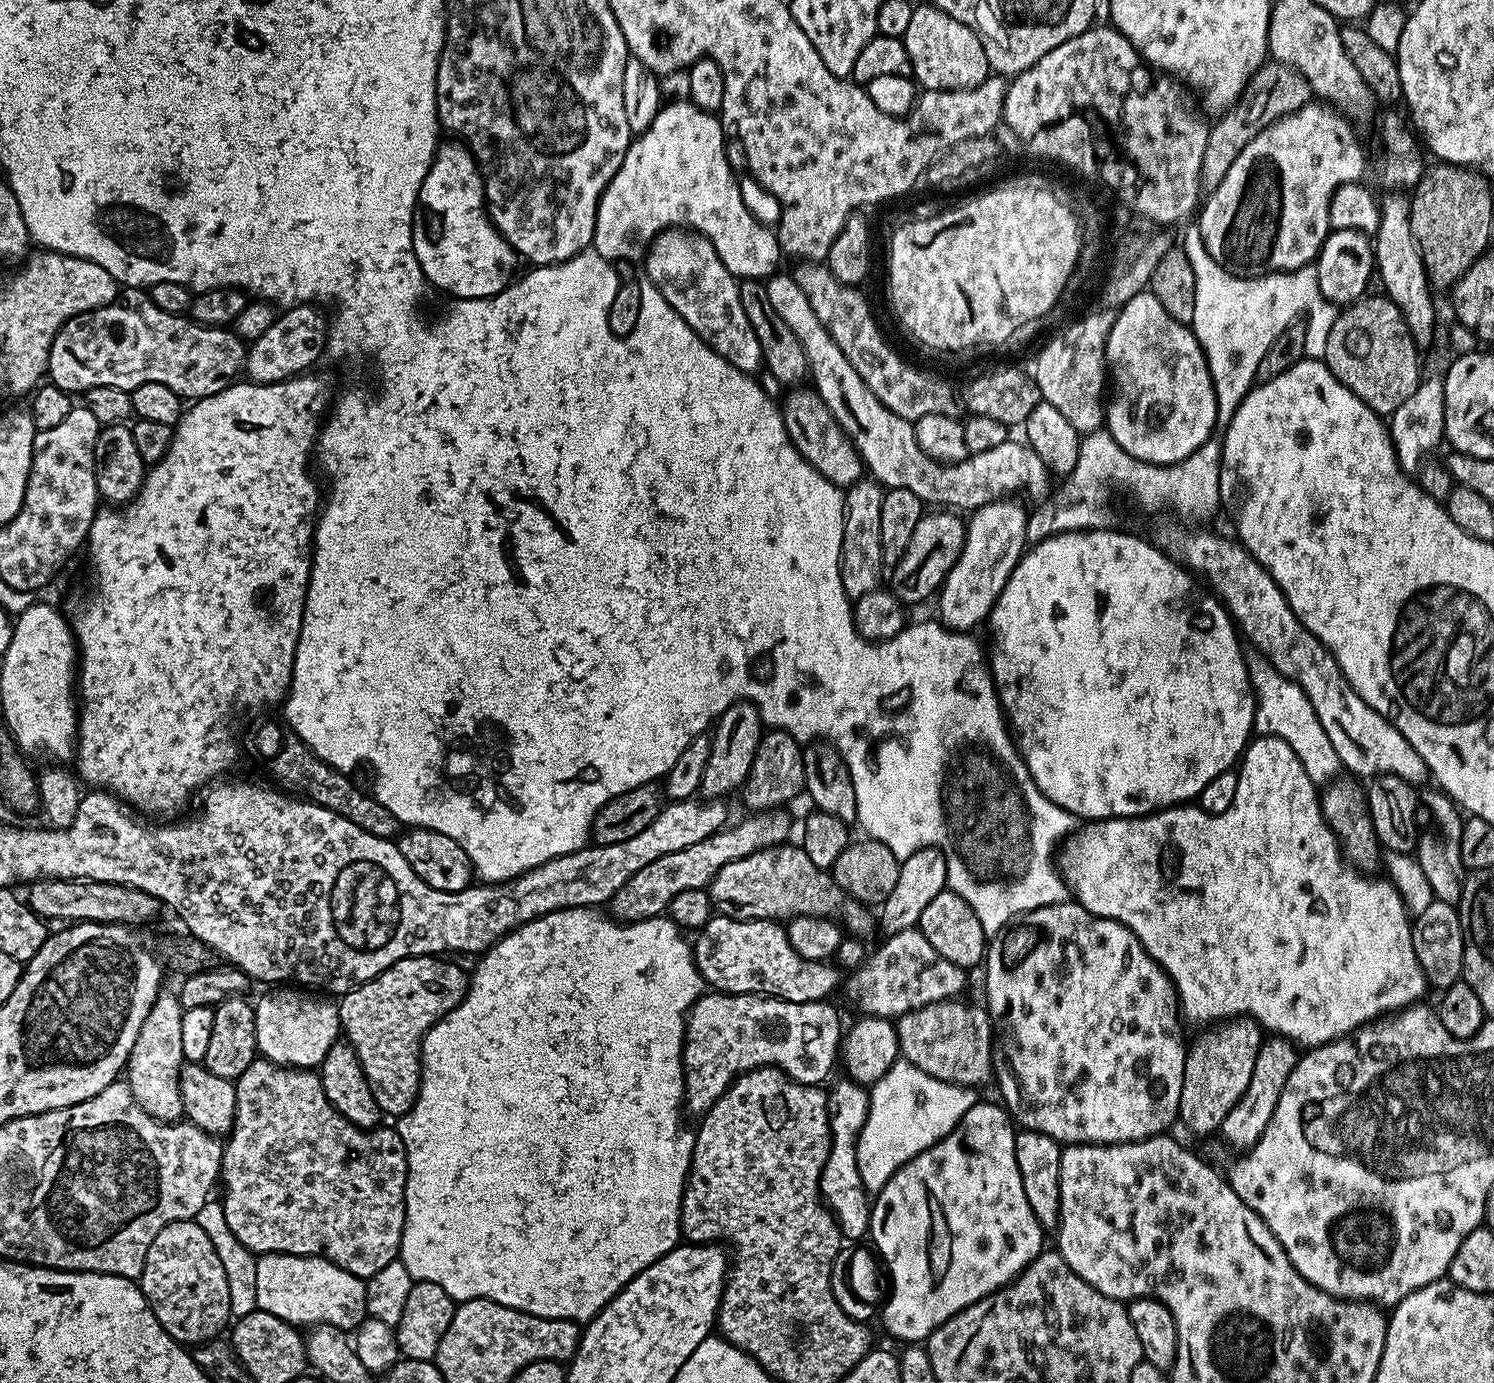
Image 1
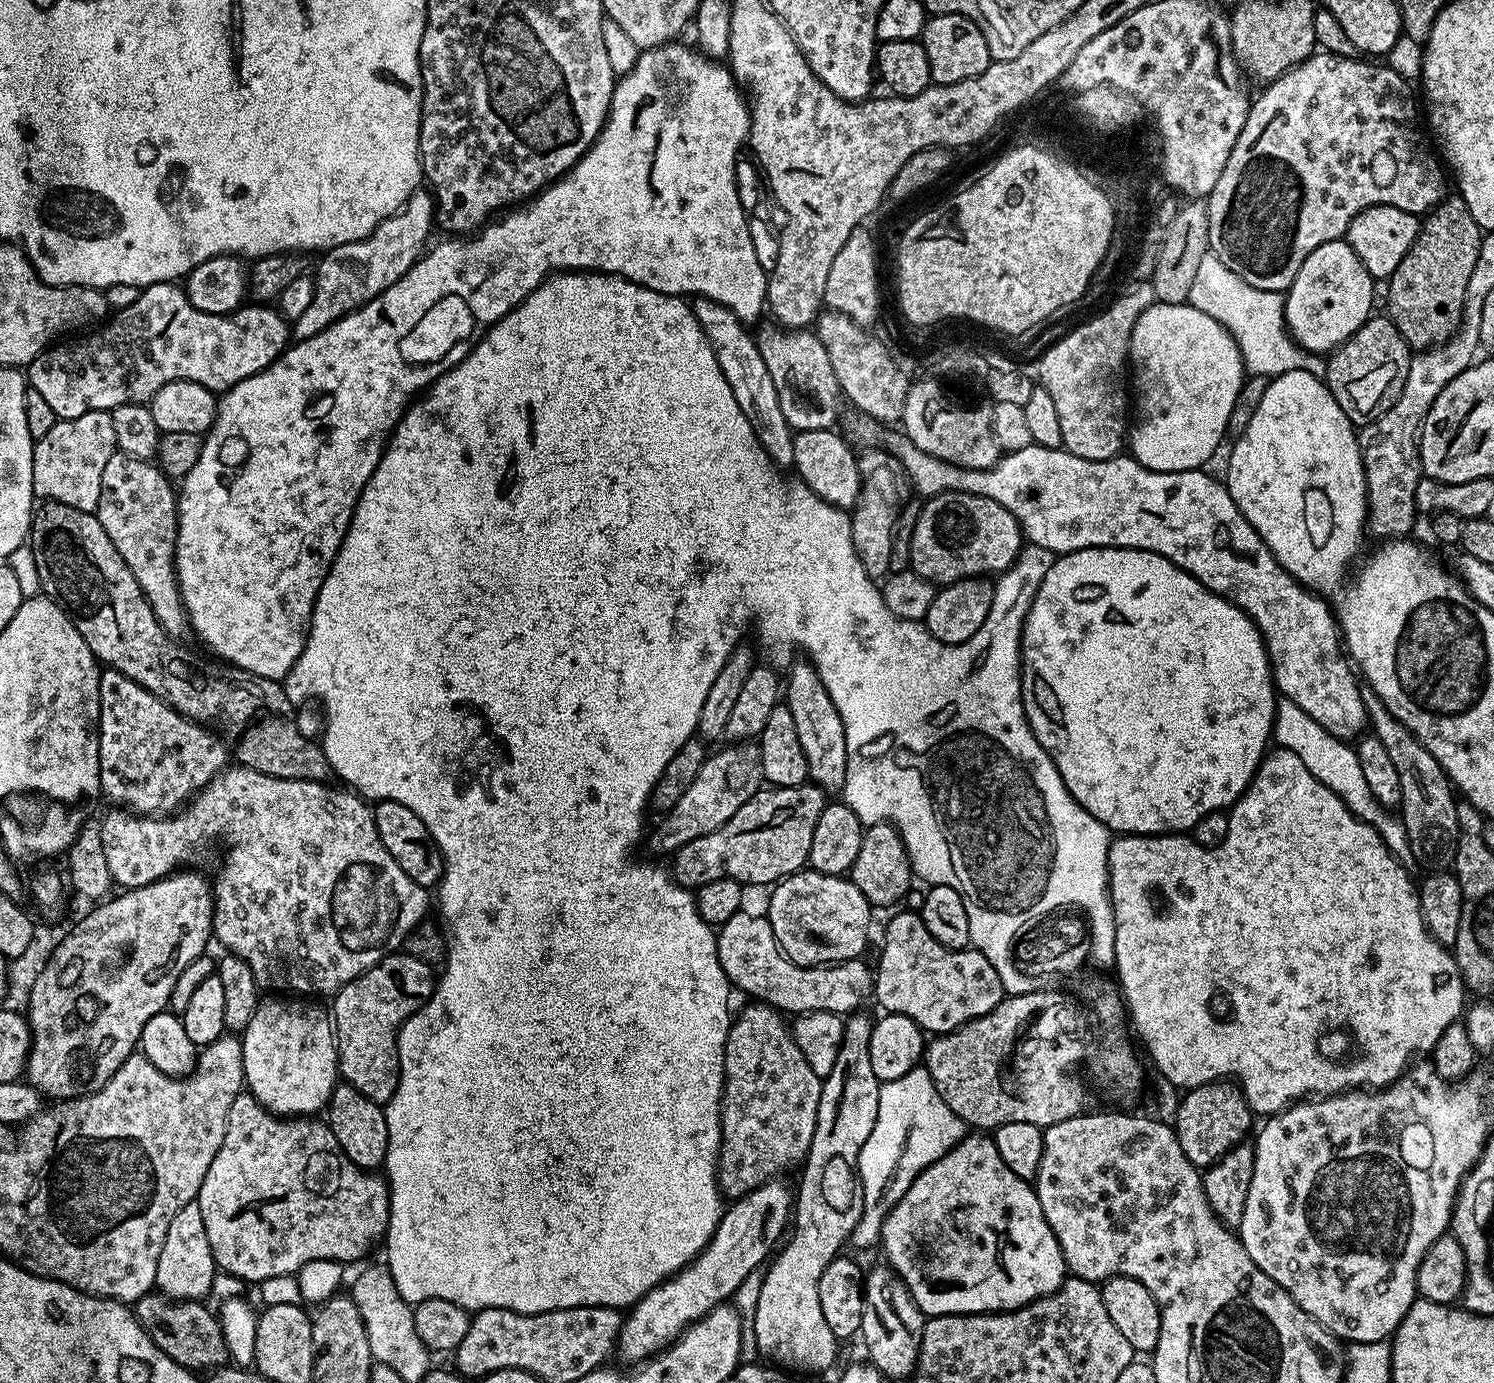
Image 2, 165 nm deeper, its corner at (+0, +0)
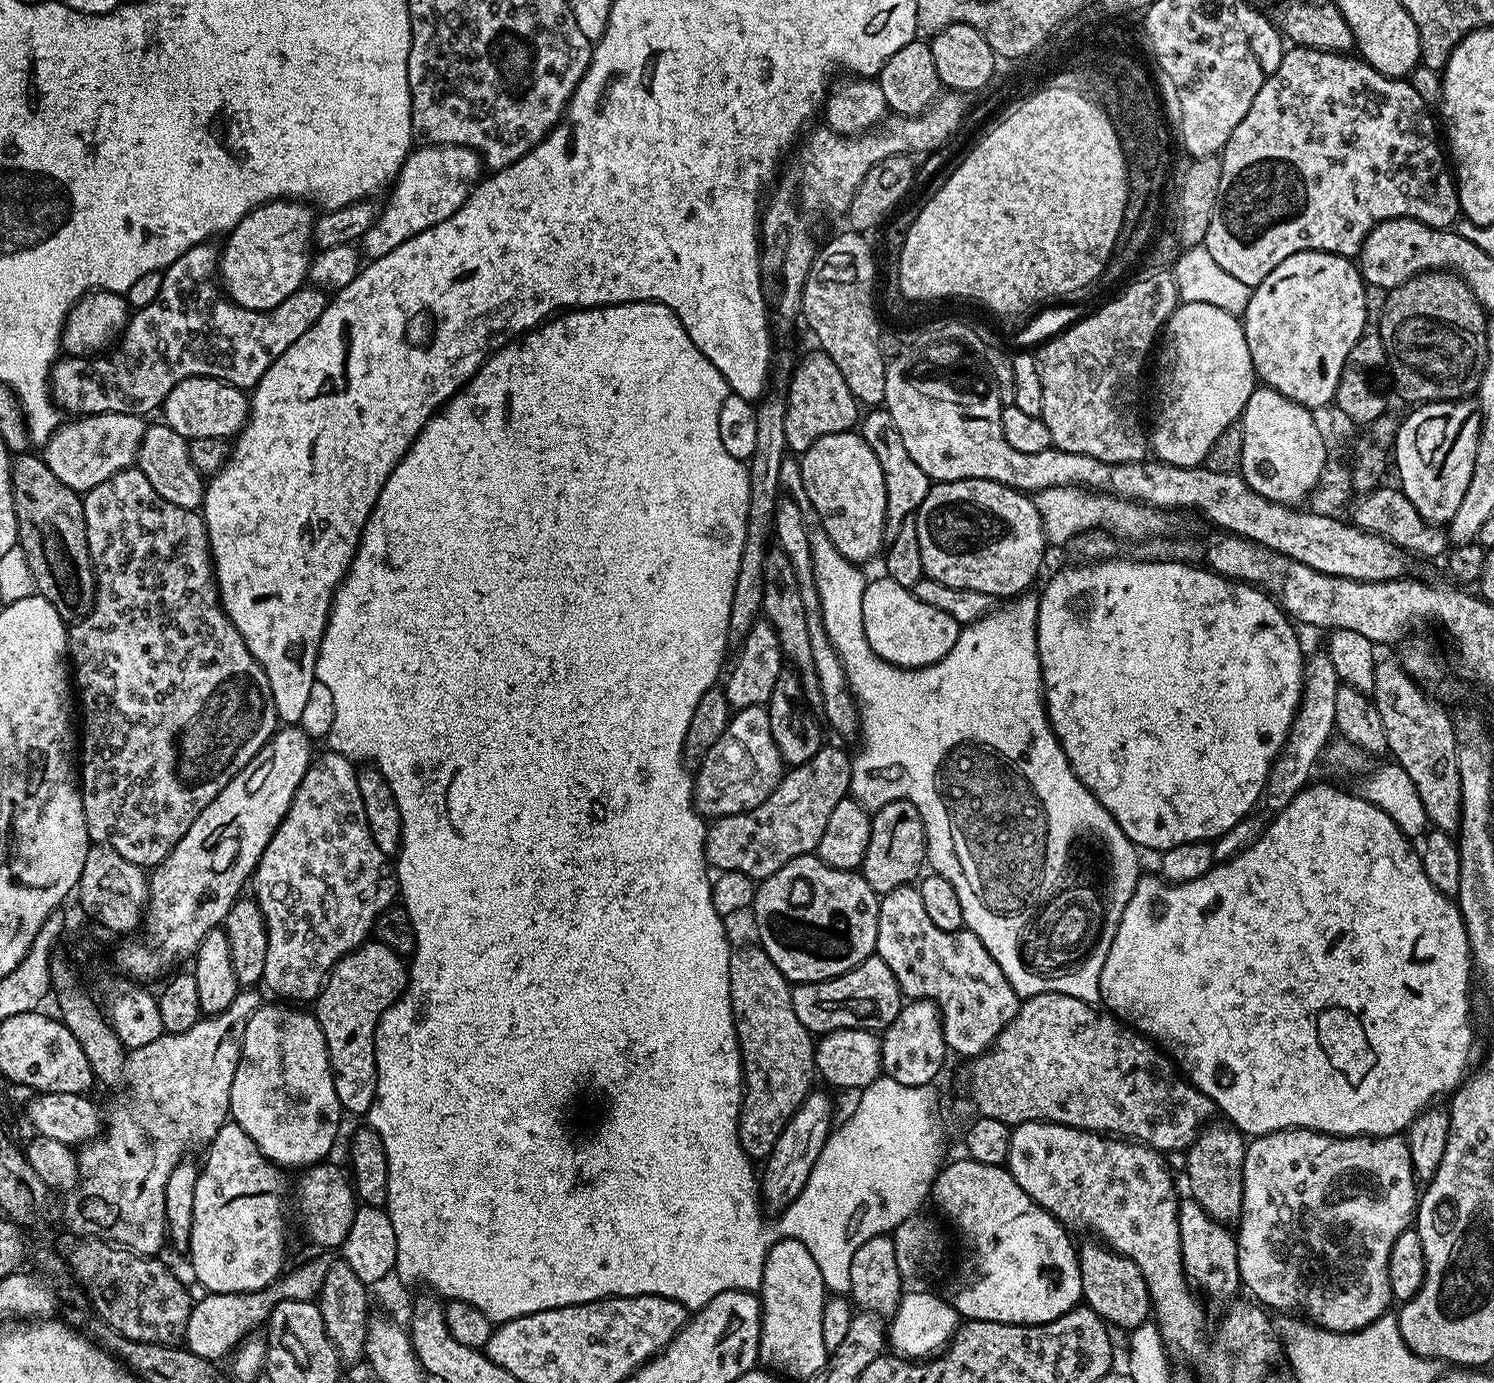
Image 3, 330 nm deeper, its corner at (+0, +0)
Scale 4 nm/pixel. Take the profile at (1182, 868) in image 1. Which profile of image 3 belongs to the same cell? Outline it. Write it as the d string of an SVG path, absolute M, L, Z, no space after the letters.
M1309 783L1285 809L1277 814L1272 825L1262 834L1262 838L1258 838L1258 842L1254 842L1238 855L1217 863L1206 874L1181 884L1173 884L1156 874L1141 875L1140 881L1134 886L1134 894L1130 894L1130 902L1126 902L1126 910L1122 910L1114 942L1110 942L1110 946L1104 952L1106 963L1102 966L1100 979L1100 1000L1103 1007L1117 1020L1136 1029L1141 1036L1147 1036L1149 1040L1159 1045L1174 1061L1175 1067L1179 1069L1184 1079L1190 1081L1202 1094L1206 1094L1219 1111L1220 1108L1224 1111L1223 1119L1248 1138L1281 1132L1287 1128L1305 1128L1315 1132L1325 1132L1331 1136L1395 1136L1403 1133L1412 1119L1435 1101L1432 1100L1435 1096L1447 1097L1455 1092L1470 1072L1468 1063L1472 1060L1472 1004L1468 1001L1468 979L1470 981L1473 979L1474 969L1462 914L1456 907L1453 897L1443 896L1441 892L1434 890L1430 878L1426 878L1426 870L1422 870L1419 851L1414 847L1413 841L1405 836L1403 830L1390 818L1390 814L1378 810L1378 806L1365 800L1363 795L1355 795L1351 796L1340 788L1331 788L1328 784Z

